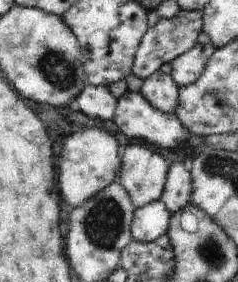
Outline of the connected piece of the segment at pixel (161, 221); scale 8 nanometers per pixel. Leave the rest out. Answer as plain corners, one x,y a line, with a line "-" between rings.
160,200
135,208
130,223
131,239
144,244
155,241
166,233
169,216

